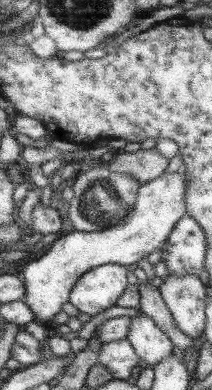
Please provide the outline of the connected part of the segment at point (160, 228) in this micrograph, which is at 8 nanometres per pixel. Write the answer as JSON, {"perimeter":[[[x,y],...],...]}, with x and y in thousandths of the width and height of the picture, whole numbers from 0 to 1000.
{"perimeter":[[[868,428],[821,444],[778,444],[741,462],[665,477],[632,544],[552,579],[462,595],[344,592],[288,613],[255,615],[245,631],[184,667],[94,690],[123,728],[118,774],[165,797],[175,823],[241,823],[292,797],[292,785],[330,769],[330,754],[406,700],[462,685],[552,677],[599,687],[646,682],[703,651],[759,641],[792,621],[835,574],[882,551],[882,451]]]}

